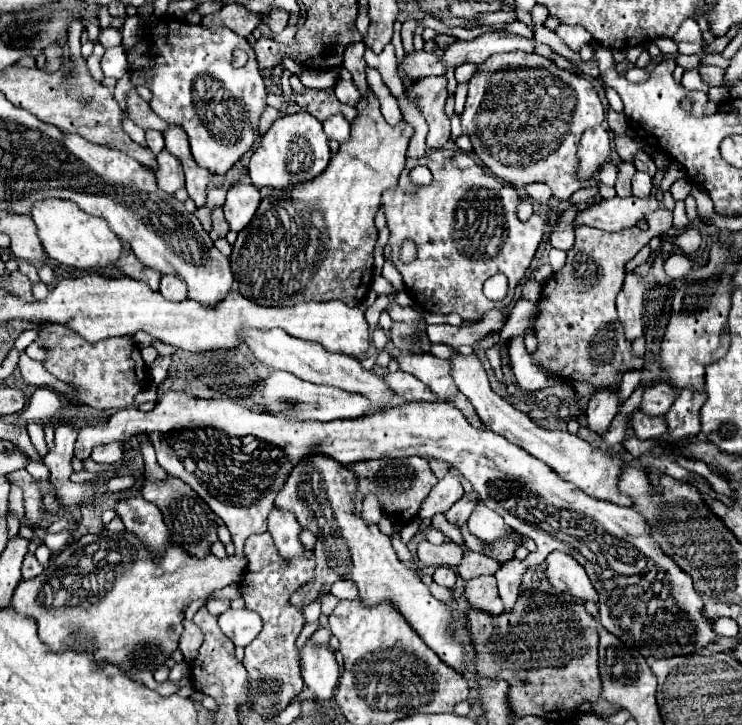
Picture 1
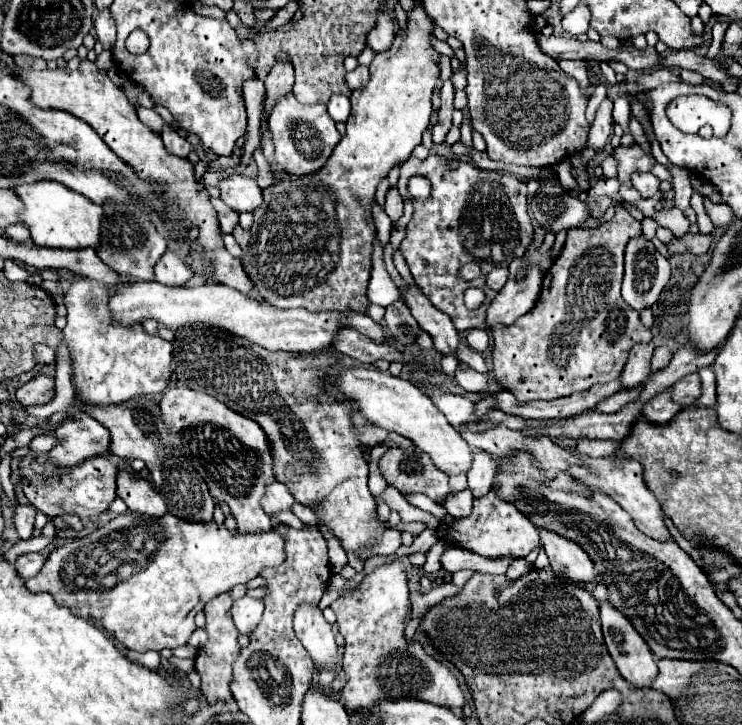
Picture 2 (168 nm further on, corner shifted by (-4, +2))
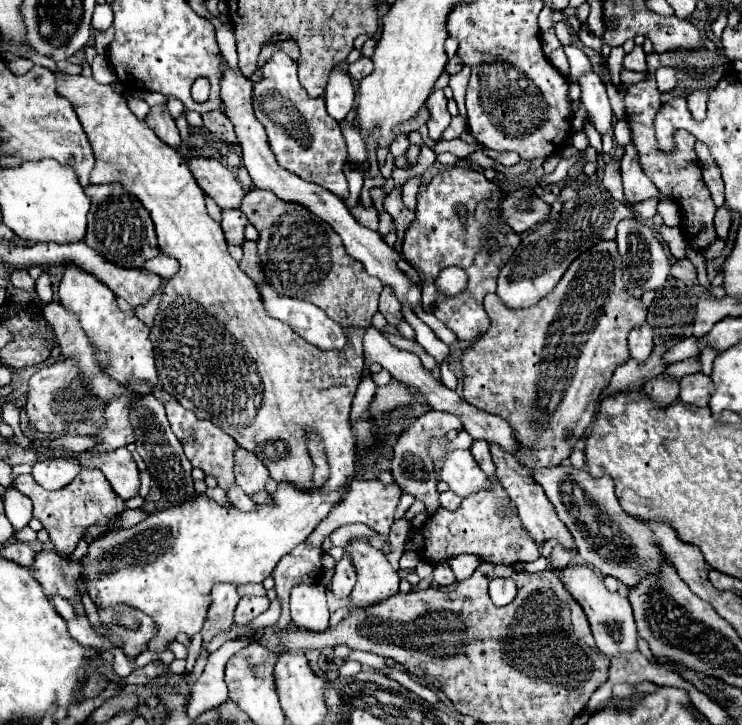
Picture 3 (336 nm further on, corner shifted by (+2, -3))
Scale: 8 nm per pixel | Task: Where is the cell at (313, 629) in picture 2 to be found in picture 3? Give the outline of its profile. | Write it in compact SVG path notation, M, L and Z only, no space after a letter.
M296 584L290 596L292 622L296 626L308 628L312 632L322 632L328 628L328 604L326 588L320 584Z

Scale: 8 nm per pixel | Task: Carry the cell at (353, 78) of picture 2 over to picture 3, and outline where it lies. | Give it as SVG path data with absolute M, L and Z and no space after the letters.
M362 56L360 60L356 60L354 64L348 66L348 74L350 74L354 80L362 80L362 78L368 76L372 70L374 70L372 60L370 60L370 58L364 58L364 56Z

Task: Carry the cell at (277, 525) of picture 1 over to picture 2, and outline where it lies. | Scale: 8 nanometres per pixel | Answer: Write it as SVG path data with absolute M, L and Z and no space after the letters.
M274 481L274 483L270 483L270 487L266 487L266 495L262 499L262 509L266 511L266 515L276 519L276 515L280 511L290 511L294 503L296 501L290 495L290 491L282 483Z

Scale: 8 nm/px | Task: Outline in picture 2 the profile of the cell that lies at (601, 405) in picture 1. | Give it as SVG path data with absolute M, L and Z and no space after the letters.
M638 345L632 347L630 357L626 361L626 367L620 375L622 381L622 389L634 389L642 379L646 379L652 371L650 371L650 357L654 353L654 345Z

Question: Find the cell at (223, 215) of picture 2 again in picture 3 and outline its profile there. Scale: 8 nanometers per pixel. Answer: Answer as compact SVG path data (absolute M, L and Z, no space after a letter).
M224 210L222 212L222 230L224 230L226 242L242 246L246 240L246 236L244 236L246 224L248 224L248 218L240 210Z

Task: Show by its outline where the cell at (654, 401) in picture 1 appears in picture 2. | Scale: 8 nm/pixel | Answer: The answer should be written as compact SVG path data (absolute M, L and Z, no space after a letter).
M690 373L672 385L672 401L682 407L690 407L700 397L700 377L698 373Z

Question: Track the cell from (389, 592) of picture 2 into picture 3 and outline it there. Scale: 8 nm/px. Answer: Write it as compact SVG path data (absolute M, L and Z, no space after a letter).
M352 538L344 550L350 556L358 576L358 582L350 594L352 608L364 608L398 594L398 572L386 560L384 552L374 548L368 538Z

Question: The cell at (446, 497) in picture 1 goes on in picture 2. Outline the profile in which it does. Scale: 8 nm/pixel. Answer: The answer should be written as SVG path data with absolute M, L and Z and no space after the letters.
M388 529L382 539L378 539L378 547L374 547L374 555L390 555L400 547L400 535L402 531L398 529Z

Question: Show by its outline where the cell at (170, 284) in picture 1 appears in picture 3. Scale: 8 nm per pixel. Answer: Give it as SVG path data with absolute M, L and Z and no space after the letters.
M160 252L156 258L148 260L148 264L144 264L144 268L158 274L158 276L162 276L164 280L170 280L178 272L178 260Z

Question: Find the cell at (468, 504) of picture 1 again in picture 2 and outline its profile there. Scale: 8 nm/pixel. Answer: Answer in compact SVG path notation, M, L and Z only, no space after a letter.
M474 451L472 467L468 469L468 487L474 499L482 499L492 489L494 481L494 459L486 451Z

